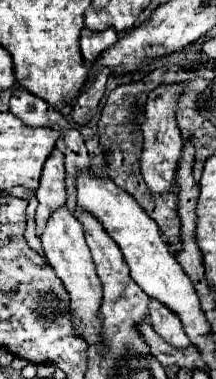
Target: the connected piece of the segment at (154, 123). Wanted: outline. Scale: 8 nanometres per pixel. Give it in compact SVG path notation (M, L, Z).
M162 83L150 95L145 105L145 121L141 125L144 136L143 149L140 158L141 174L152 195L168 193L174 185L174 173L180 159L182 137L176 129L176 101L180 101L182 83Z

